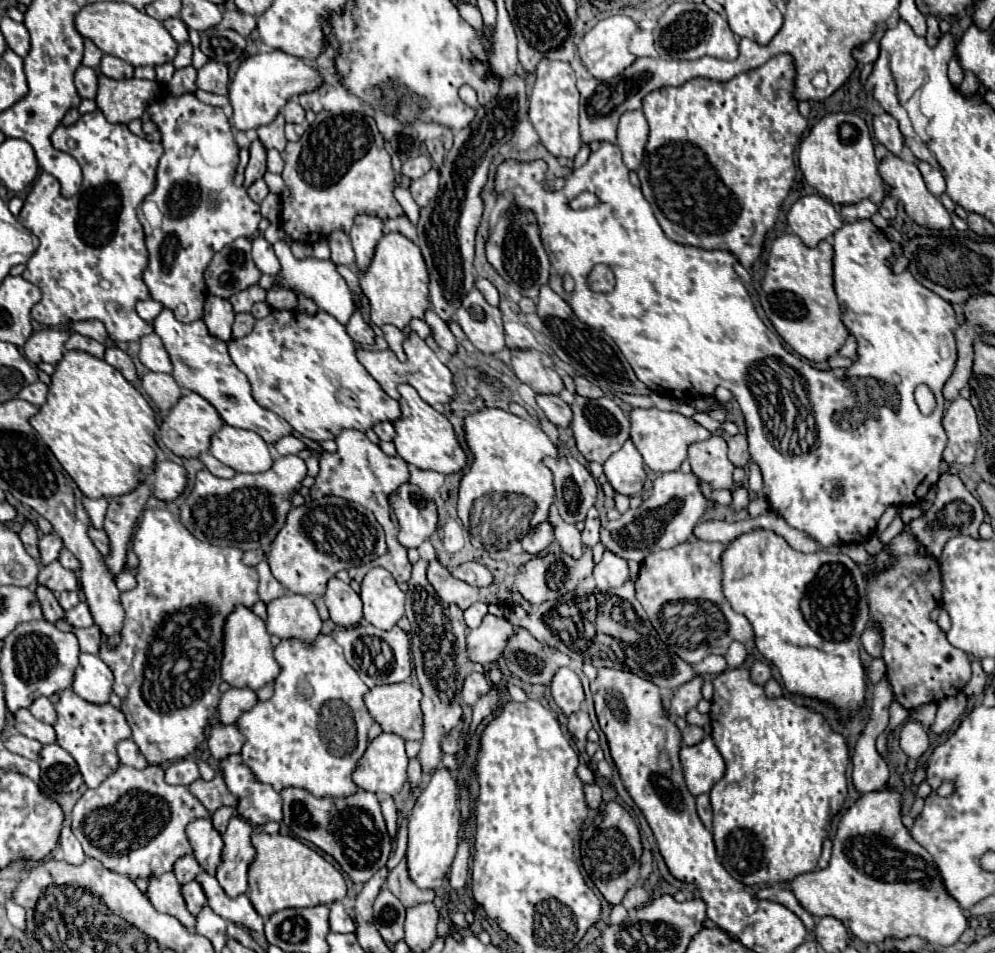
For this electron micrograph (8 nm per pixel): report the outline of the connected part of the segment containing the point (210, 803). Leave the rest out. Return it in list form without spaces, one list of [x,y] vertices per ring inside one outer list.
[[[215,774],[211,782],[195,780],[189,786],[189,792],[207,808],[209,814],[213,814],[221,806],[235,806],[235,796],[227,790],[221,774]]]

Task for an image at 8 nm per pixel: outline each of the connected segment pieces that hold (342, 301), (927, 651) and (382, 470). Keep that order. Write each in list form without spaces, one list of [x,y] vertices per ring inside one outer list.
[[[279,240],[273,244],[275,246],[275,254],[281,262],[281,272],[277,276],[261,276],[259,284],[269,290],[273,284],[281,282],[283,286],[289,286],[293,288],[297,294],[303,294],[307,298],[311,298],[319,310],[331,314],[335,320],[339,320],[341,324],[345,324],[351,314],[357,310],[355,304],[353,304],[353,296],[351,296],[351,290],[347,286],[347,282],[343,280],[343,276],[335,270],[335,264],[331,260],[317,260],[317,258],[307,258],[307,260],[297,260],[293,258],[291,250],[289,250],[289,244],[285,240]]]
[[[907,530],[891,540],[891,554],[895,564],[877,576],[869,574],[867,594],[871,616],[883,632],[883,660],[895,698],[903,708],[913,710],[921,704],[959,694],[971,678],[971,666],[967,652],[953,648],[945,632],[929,616],[941,600],[937,560],[917,554],[917,542]]]
[[[341,430],[339,436],[335,438],[337,442],[337,450],[331,454],[331,452],[325,452],[321,450],[317,456],[319,456],[319,474],[315,478],[315,486],[311,488],[311,498],[319,498],[319,496],[343,496],[345,500],[349,502],[357,502],[361,506],[365,506],[367,510],[371,510],[377,518],[377,522],[383,526],[385,530],[385,536],[387,536],[387,544],[389,544],[389,550],[387,554],[383,554],[381,558],[373,560],[371,564],[365,564],[365,566],[357,566],[357,568],[351,568],[351,578],[361,582],[363,576],[375,568],[375,566],[383,566],[385,570],[391,572],[391,576],[401,584],[401,582],[407,582],[409,576],[411,576],[411,562],[407,560],[407,548],[403,548],[399,542],[397,542],[397,528],[393,526],[391,522],[391,512],[389,512],[389,494],[393,490],[397,490],[401,484],[405,484],[409,480],[409,470],[407,470],[407,462],[403,462],[403,458],[399,456],[387,456],[377,444],[373,444],[363,432],[359,430]]]

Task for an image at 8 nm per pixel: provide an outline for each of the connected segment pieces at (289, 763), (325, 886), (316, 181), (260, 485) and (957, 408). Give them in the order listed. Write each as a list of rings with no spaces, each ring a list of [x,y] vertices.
[[[319,634],[311,644],[305,644],[301,638],[281,640],[281,644],[275,648],[275,660],[281,666],[275,680],[275,696],[267,702],[257,702],[235,722],[245,736],[241,750],[243,760],[259,782],[273,786],[277,792],[297,786],[315,796],[353,794],[357,786],[351,782],[351,770],[355,770],[355,762],[367,748],[367,730],[373,724],[373,718],[363,704],[363,694],[369,688],[345,662],[343,648],[331,636]]]
[[[257,832],[251,836],[251,842],[257,850],[255,860],[249,866],[249,892],[251,904],[257,914],[269,918],[271,914],[285,908],[307,908],[317,904],[333,904],[335,900],[345,898],[347,886],[341,872],[327,862],[321,854],[311,850],[307,844],[291,836]]]
[[[319,112],[307,132],[289,144],[281,154],[285,160],[281,226],[293,240],[313,244],[333,230],[349,232],[359,212],[375,214],[383,220],[403,214],[393,198],[391,158],[371,116]]]
[[[281,456],[263,474],[235,474],[229,480],[213,476],[209,470],[201,470],[201,472],[197,472],[193,492],[185,500],[183,512],[179,514],[181,524],[197,540],[203,540],[203,542],[209,542],[215,546],[235,546],[239,550],[255,550],[255,548],[267,550],[267,546],[271,544],[271,538],[275,538],[275,534],[281,530],[285,516],[291,508],[289,498],[293,496],[293,492],[297,492],[301,488],[301,480],[305,478],[305,474],[307,474],[307,466],[305,466],[305,460],[301,460],[299,456]]]
[[[957,398],[949,404],[943,418],[945,432],[949,436],[947,448],[943,452],[945,462],[949,464],[971,464],[979,444],[979,420],[975,408],[969,400]]]

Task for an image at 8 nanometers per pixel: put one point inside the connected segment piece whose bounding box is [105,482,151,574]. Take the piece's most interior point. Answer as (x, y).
(121, 517)

